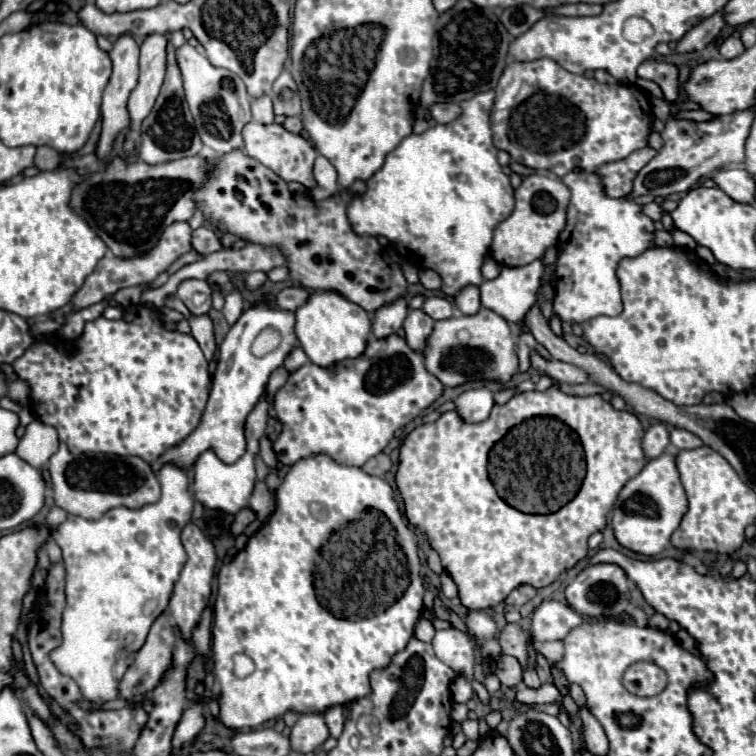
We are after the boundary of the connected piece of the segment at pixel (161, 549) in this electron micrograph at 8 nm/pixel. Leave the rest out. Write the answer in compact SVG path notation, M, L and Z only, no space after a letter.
M165 464L159 470L161 498L139 510L111 508L97 520L87 520L81 516L69 516L63 524L53 530L53 540L63 550L65 570L67 570L67 604L63 610L63 642L49 654L51 662L65 676L71 676L83 694L83 700L103 704L119 696L119 680L123 678L131 658L141 650L147 640L151 624L167 610L173 586L179 572L187 560L185 548L181 544L181 530L191 520L193 494L189 490L187 472Z

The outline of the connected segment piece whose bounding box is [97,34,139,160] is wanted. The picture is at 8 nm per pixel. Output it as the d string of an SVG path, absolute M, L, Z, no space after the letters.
M123 34L123 36L119 36L119 38L113 42L113 50L109 52L109 58L111 58L111 62L113 62L113 74L111 74L111 78L109 78L109 84L105 86L103 104L101 104L103 132L101 132L99 148L97 148L97 154L99 154L101 160L107 158L115 136L131 124L129 114L127 114L127 100L129 100L131 90L137 86L137 74L139 74L139 44L135 42L135 38L133 38L131 34Z

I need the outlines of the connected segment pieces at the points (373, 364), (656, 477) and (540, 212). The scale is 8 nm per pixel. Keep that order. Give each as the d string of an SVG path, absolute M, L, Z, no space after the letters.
M391 334L387 338L369 338L365 352L359 358L335 362L327 368L305 364L289 374L287 382L275 392L273 408L283 424L281 436L273 442L277 460L293 466L301 458L327 454L343 466L363 466L369 458L377 456L393 438L393 434L417 418L443 394L443 384L425 370L421 350L409 348L405 338Z
M663 454L655 460L649 460L645 468L621 488L613 506L611 526L617 542L623 548L643 556L655 556L669 544L669 538L677 530L685 510L687 496L679 480L675 456Z
M527 176L515 190L515 210L495 226L491 256L503 266L525 266L539 260L549 246L557 244L569 204L569 188L557 176Z

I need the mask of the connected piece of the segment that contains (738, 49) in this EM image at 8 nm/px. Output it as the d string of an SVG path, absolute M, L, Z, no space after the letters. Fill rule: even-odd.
M727 38L727 40L723 40L723 44L719 46L719 52L721 52L721 56L723 58L735 58L735 56L739 56L739 54L743 54L743 50L745 50L745 46L743 46L743 42L739 40L739 38Z

